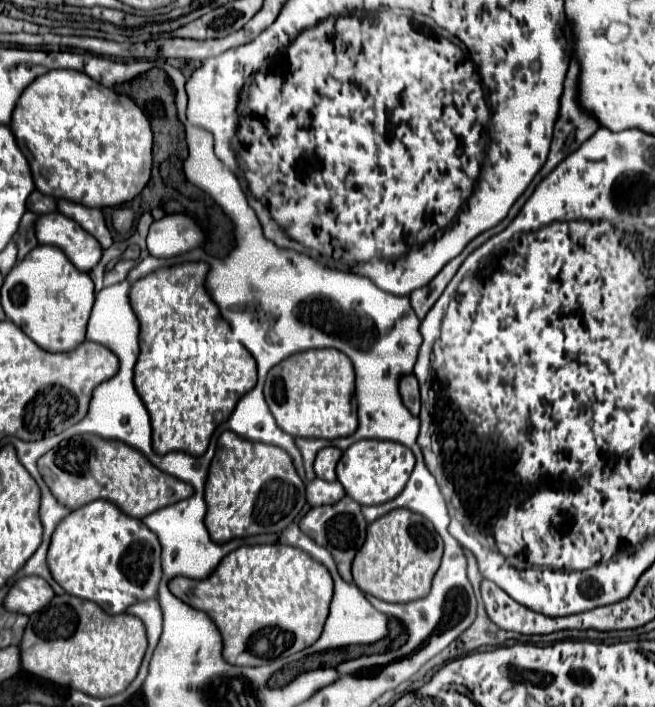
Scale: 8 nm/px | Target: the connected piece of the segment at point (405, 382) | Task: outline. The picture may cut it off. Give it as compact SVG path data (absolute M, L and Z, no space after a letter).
M412 373L402 377L402 381L400 381L400 397L402 397L406 409L414 417L418 417L418 413L420 413L420 393L418 393L418 379Z

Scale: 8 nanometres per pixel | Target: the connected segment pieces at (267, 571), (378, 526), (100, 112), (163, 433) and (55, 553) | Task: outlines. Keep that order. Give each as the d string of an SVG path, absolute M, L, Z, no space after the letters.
M272 543L272 545L244 545L228 553L214 573L206 579L192 581L186 577L174 577L168 587L184 603L192 603L192 589L196 585L196 609L206 611L206 615L216 623L222 635L222 657L230 665L266 665L272 659L288 657L310 647L322 633L322 625L328 617L328 605L332 599L332 577L324 565L314 561L302 549Z
M394 509L368 525L366 541L352 561L354 583L368 595L386 603L408 603L428 595L432 577L440 567L442 539L434 525L408 509Z
M58 69L58 71L50 71L48 75L40 75L38 79L34 79L26 89L24 93L20 95L18 103L16 103L16 109L12 113L12 121L10 121L10 129L16 137L16 143L20 145L22 153L26 155L28 163L30 163L30 169L32 169L32 177L34 177L34 185L40 193L46 193L50 197L56 197L56 199L68 199L68 201L78 201L86 207L116 207L116 205L122 205L130 199L134 199L142 189L144 185L148 183L150 179L150 167L152 167L152 129L150 129L150 123L146 119L146 115L140 111L140 107L126 95L118 95L114 93L112 89L104 87L104 85L98 85L96 81L92 81L88 75L80 73L80 71L68 71L68 69Z
M186 261L152 271L130 287L130 305L140 321L140 355L134 367L134 385L142 397L152 421L152 449L158 455L184 451L202 455L210 443L210 435L230 417L238 399L256 385L256 361L242 347L216 303L204 289L208 265L202 261Z
M98 499L72 511L56 527L48 557L54 581L70 595L94 601L108 615L124 613L128 605L156 597L160 583L160 543L138 519L124 515L114 503Z

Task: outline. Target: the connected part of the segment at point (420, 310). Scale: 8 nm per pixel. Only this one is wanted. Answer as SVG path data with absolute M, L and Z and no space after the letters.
M504 221L504 223L500 223L498 227L494 227L494 229L488 229L486 233L482 233L482 235L478 235L476 239L472 239L468 245L466 245L466 249L458 255L458 257L454 257L426 287L422 287L422 289L416 289L412 295L410 295L410 305L412 305L412 309L414 309L414 313L418 315L418 319L422 321L424 317L426 317L426 313L432 309L432 305L436 303L436 299L442 295L442 291L446 289L446 285L450 283L450 279L454 277L454 273L458 271L458 267L462 265L462 261L474 251L474 249L478 249L484 241L488 241L490 237L494 237L494 235L498 235L500 231L504 231L506 229L506 225L508 225L508 221Z

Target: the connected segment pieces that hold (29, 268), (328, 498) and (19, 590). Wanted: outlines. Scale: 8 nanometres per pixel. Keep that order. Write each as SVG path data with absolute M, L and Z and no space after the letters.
M38 245L24 261L16 263L2 285L2 309L32 341L46 351L70 351L86 339L86 323L94 303L94 283L88 273L78 271L52 245Z
M314 479L306 485L306 497L308 497L308 503L314 507L314 505L328 505L328 503L334 503L338 499L342 499L346 493L344 493L344 487L338 485L338 481L334 483L326 483L322 479Z
M22 577L10 587L4 599L4 609L30 615L48 605L52 597L54 591L42 577Z

